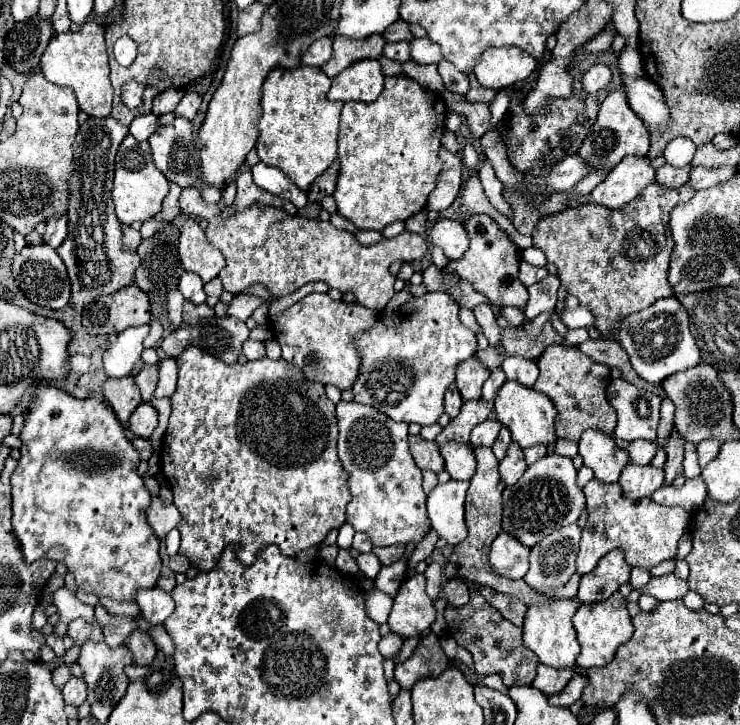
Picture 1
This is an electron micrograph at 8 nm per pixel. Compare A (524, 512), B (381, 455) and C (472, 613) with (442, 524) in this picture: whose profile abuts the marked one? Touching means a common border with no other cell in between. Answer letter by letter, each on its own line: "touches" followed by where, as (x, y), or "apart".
A: apart
B: touches (426, 512)
C: apart

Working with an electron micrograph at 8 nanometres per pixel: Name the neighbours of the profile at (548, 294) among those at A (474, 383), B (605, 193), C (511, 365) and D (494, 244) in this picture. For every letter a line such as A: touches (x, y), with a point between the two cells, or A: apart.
A: apart
B: apart
C: apart
D: touches (527, 298)

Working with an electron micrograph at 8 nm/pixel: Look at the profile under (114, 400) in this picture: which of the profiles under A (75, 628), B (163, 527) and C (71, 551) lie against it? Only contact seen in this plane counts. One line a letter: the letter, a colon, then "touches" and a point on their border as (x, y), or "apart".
A: apart
B: apart
C: touches (114, 413)

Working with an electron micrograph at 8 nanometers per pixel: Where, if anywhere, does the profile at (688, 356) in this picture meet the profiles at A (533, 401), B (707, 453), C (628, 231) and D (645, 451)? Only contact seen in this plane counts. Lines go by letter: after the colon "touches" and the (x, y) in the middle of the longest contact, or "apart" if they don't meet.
A: apart
B: apart
C: touches (638, 312)
D: apart

